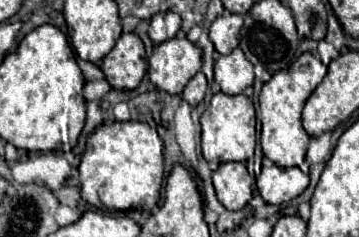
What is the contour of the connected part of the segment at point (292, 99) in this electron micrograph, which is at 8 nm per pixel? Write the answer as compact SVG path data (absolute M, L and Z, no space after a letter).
M303 53L289 69L283 69L271 77L269 83L263 85L259 94L259 110L261 112L261 147L265 157L269 157L279 167L297 167L305 161L309 135L301 125L301 111L307 97L315 91L315 87L323 81L327 67L311 53Z

